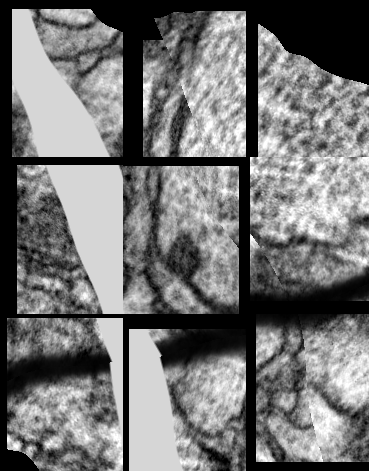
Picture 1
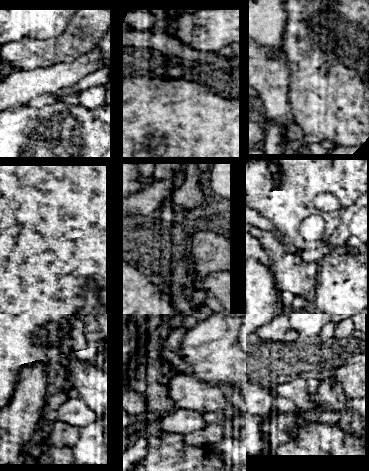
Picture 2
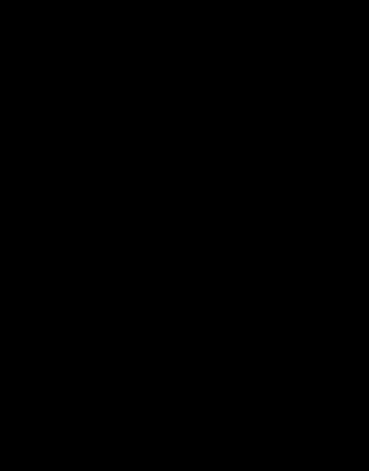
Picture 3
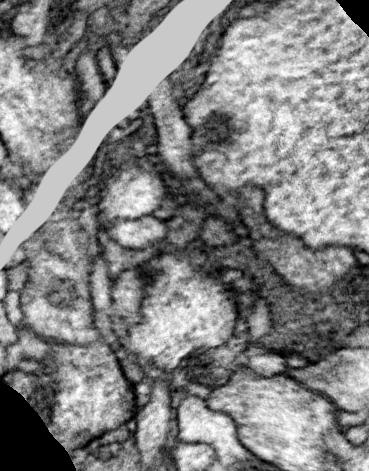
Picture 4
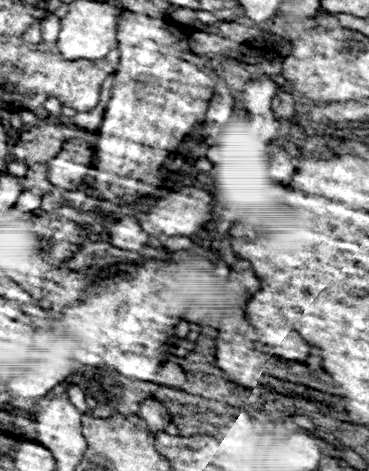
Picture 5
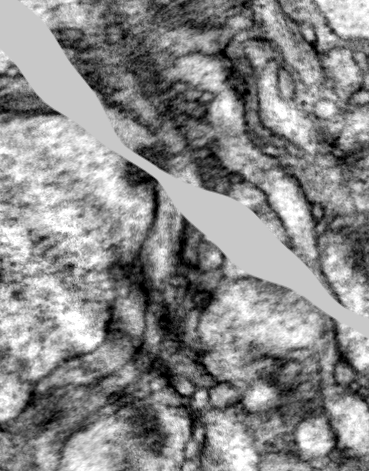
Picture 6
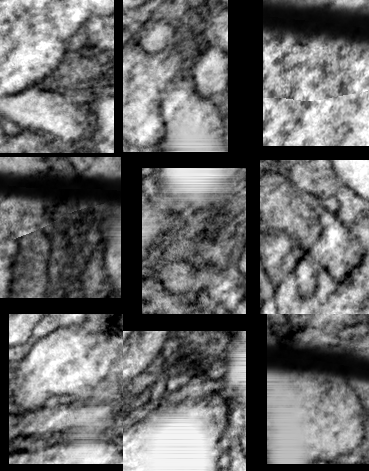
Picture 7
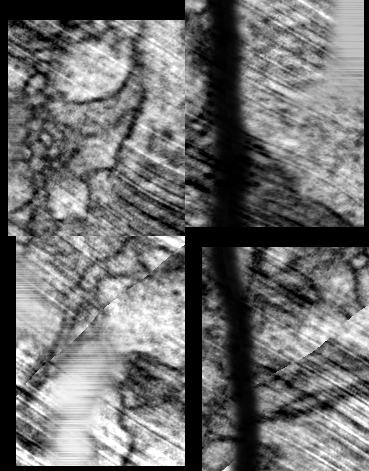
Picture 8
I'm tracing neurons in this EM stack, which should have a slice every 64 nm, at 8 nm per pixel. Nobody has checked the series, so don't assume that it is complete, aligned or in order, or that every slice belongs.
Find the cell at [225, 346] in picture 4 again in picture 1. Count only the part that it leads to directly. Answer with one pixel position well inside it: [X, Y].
[282, 372]

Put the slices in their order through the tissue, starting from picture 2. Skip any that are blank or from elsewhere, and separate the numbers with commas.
2, 6, 7, 1, 8, 4, 5

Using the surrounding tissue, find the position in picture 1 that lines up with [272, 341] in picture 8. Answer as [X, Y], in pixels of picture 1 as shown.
[35, 169]

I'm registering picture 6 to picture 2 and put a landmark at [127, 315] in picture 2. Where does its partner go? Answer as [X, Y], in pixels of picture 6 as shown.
[145, 308]

